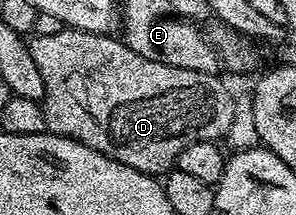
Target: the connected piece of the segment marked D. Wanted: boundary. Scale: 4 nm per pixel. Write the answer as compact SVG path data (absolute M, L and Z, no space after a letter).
M65 28L61 32L53 32L53 36L35 36L30 39L29 45L31 47L31 55L33 56L33 61L37 63L37 69L41 72L41 80L45 80L45 92L47 95L42 100L43 115L45 116L45 124L47 125L47 130L53 134L60 134L66 138L72 138L78 142L84 142L89 148L93 148L97 152L101 152L105 156L109 156L113 160L117 160L121 164L129 164L129 168L137 168L142 174L149 174L152 176L163 176L172 169L175 157L179 155L184 148L189 144L194 142L219 142L220 140L226 139L227 133L229 132L229 126L233 124L233 112L235 111L235 98L233 94L227 91L227 86L222 82L222 77L216 76L214 74L206 74L205 72L189 72L189 68L173 68L169 64L161 64L157 60L145 60L145 56L141 56L137 52L133 52L133 48L129 48L127 43L120 40L118 37L112 36L111 34L94 34L93 32L85 32L84 30L72 30L70 28Z

